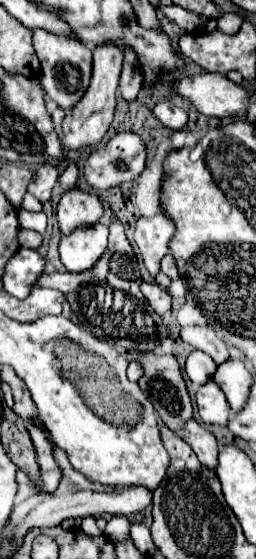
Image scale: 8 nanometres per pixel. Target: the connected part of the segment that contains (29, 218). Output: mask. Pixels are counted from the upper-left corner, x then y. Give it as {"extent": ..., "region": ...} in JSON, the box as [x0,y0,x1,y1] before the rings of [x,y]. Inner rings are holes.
{"extent":[18,210,46,234],"region":[[[20,210],[18,218],[20,218],[20,226],[22,228],[30,228],[30,230],[36,230],[40,234],[46,232],[46,214],[44,212],[26,212],[26,210]]]}

